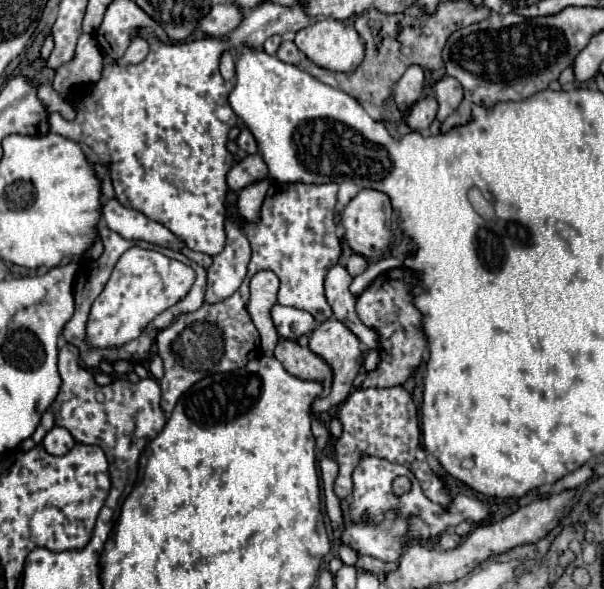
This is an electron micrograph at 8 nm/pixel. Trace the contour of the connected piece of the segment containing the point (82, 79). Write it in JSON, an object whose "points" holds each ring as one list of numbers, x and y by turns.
{"points":[[82,34,76,46,76,54,70,62,56,68,56,76,52,80,54,90,66,98,72,86,94,84,102,76,102,54,92,38,92,34]]}

